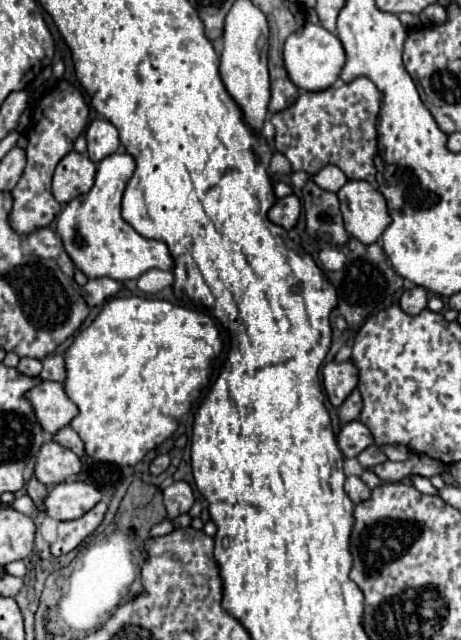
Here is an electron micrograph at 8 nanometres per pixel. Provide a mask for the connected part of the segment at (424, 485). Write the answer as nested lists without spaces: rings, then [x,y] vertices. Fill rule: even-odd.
[[[412,473],[410,475],[410,481],[412,481],[412,485],[420,491],[420,493],[426,493],[426,495],[432,495],[436,489],[430,485],[430,481],[426,479],[426,477],[420,477],[418,473]]]

